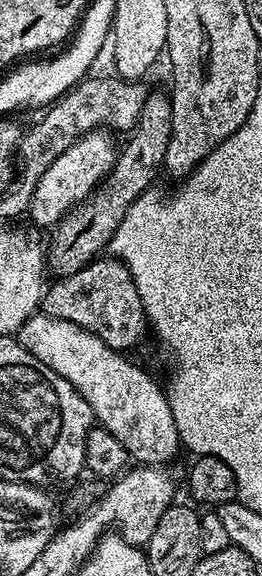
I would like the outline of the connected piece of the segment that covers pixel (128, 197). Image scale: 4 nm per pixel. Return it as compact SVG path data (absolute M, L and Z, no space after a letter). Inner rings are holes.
M155 90L149 92L146 101L143 102L138 121L127 136L128 141L125 145L123 143L117 154L116 163L112 166L111 173L100 182L99 187L91 195L87 195L78 206L73 207L55 227L51 228L52 240L46 243L46 267L51 274L53 271L53 276L63 277L78 273L78 269L82 269L87 263L91 263L107 248L109 240L114 237L114 233L122 221L122 217L126 217L126 209L143 191L149 190L155 184L152 182L155 181L156 174L161 174L172 131L173 109L171 98L165 92L164 94Z

